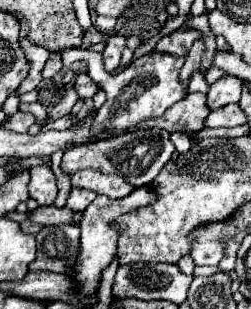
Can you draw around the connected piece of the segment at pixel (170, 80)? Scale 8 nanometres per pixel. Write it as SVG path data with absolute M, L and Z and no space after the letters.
M67 49L61 57L65 67L75 61L85 61L88 64L88 75L101 85L101 89L106 93L105 105L95 111L91 125L91 133L97 137L101 133L125 133L147 119L159 119L173 103L181 101L187 95L185 91L181 91L179 83L179 69L183 67L185 59L175 59L167 53L147 53L145 57L135 59L127 69L116 75L103 70L103 56L100 51Z

